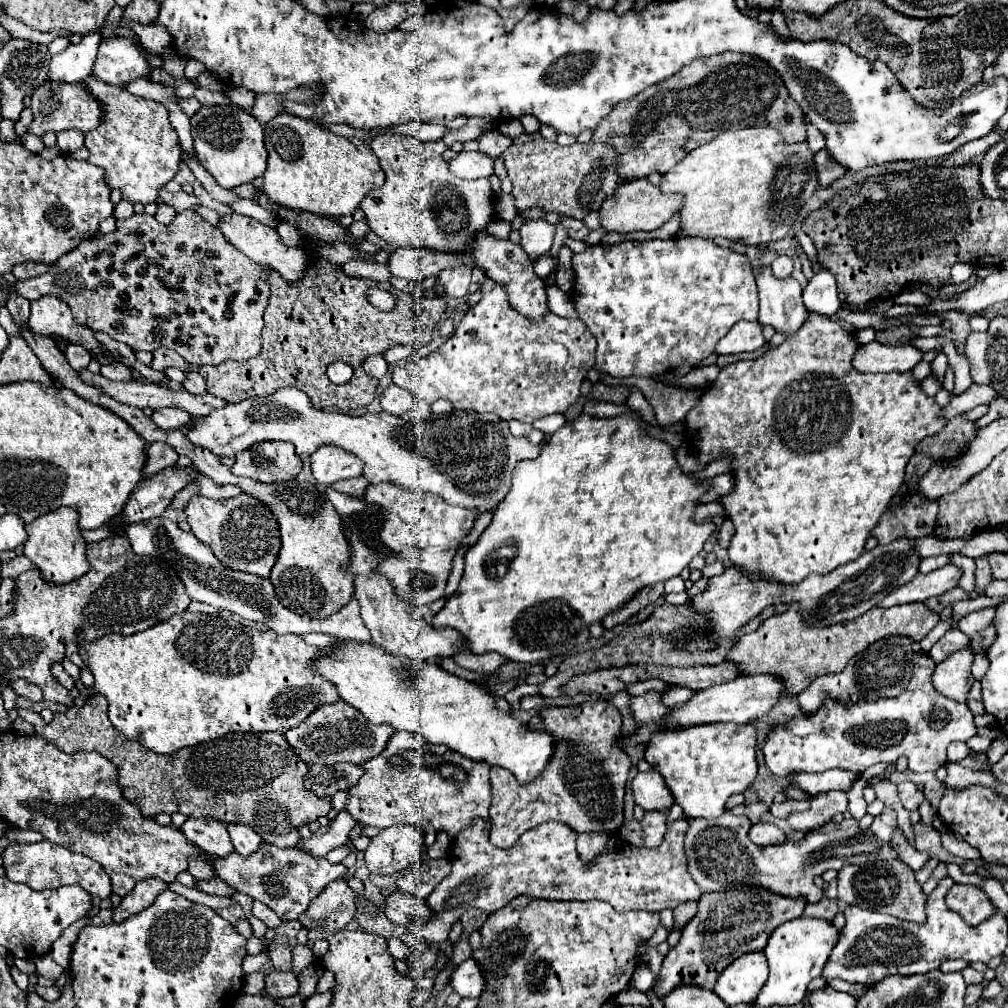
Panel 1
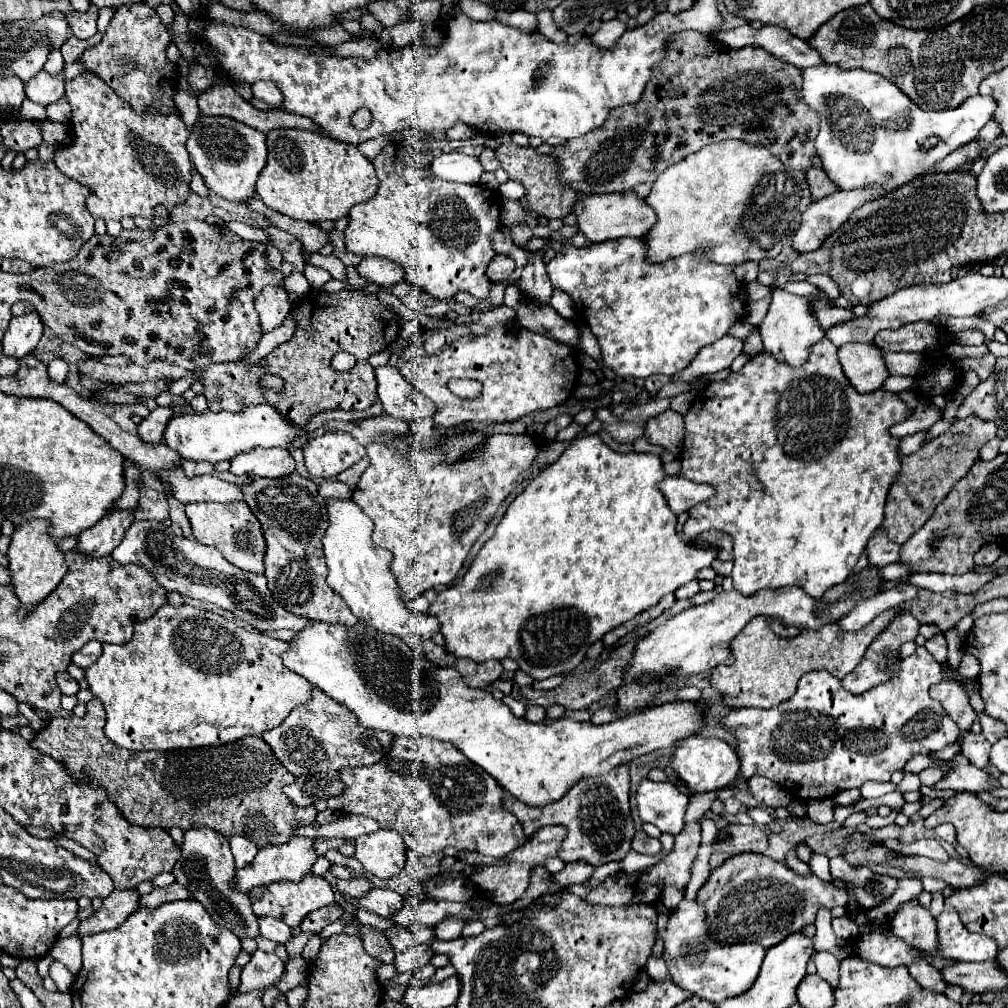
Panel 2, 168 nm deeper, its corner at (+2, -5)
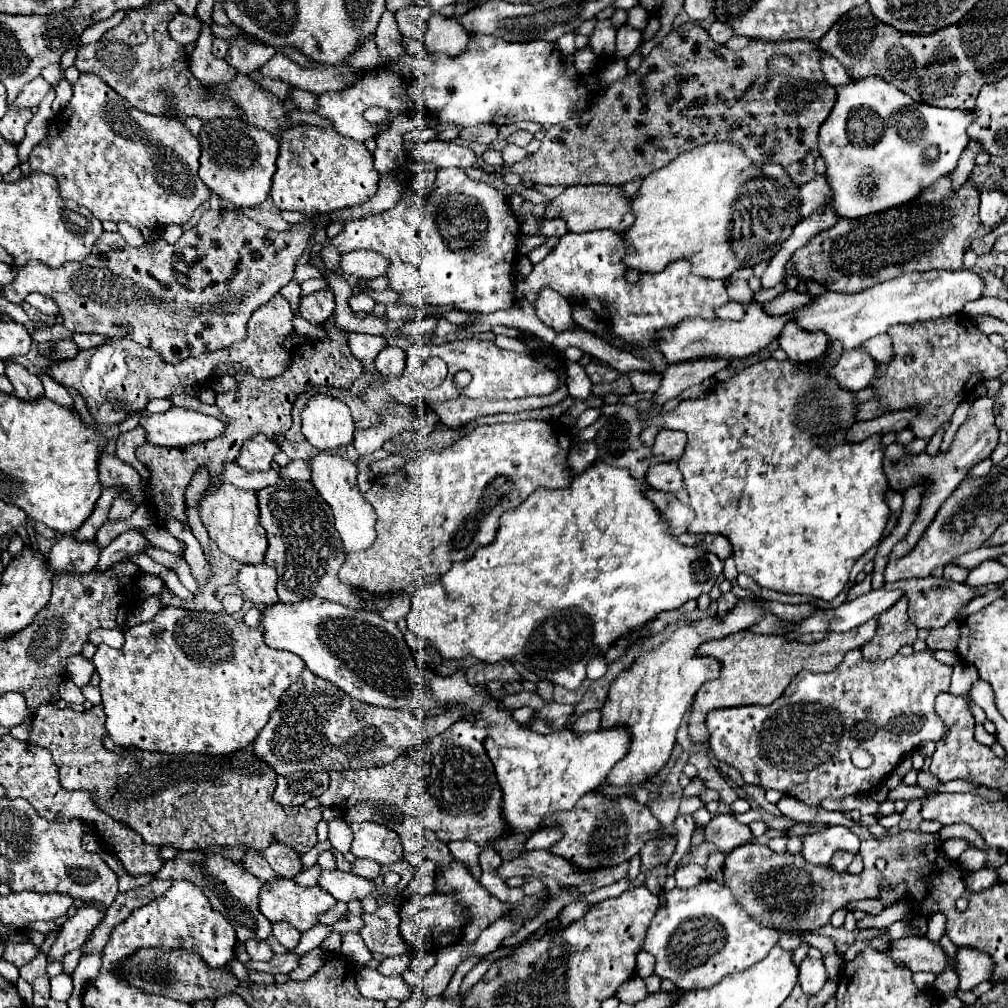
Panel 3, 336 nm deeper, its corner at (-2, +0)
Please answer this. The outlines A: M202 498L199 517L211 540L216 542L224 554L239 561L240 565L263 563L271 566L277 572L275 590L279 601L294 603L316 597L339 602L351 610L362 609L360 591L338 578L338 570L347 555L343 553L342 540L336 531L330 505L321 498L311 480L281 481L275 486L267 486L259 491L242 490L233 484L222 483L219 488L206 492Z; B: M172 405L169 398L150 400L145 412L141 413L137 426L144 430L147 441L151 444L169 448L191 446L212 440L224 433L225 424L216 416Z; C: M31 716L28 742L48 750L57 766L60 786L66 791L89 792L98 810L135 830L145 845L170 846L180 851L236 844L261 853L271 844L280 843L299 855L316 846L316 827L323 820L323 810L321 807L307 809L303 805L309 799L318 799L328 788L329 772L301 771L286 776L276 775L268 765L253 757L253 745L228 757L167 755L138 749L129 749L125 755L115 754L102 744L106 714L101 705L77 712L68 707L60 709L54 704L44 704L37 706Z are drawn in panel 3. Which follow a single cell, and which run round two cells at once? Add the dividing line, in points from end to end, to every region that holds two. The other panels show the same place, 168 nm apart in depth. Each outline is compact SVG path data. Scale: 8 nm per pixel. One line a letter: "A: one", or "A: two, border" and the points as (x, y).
A: two, border (257, 491), (260, 524), (265, 531), (267, 541), (267, 547), (263, 553), (263, 562)
B: two, border (173, 406), (159, 412), (145, 411)
C: two, border (277, 775), (271, 798), (282, 805), (302, 805)

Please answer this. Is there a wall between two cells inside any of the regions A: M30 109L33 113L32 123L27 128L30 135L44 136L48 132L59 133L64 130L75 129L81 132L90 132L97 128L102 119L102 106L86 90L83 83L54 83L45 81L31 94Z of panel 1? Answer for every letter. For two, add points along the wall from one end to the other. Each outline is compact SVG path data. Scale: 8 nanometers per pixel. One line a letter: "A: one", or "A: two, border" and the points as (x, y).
A: one

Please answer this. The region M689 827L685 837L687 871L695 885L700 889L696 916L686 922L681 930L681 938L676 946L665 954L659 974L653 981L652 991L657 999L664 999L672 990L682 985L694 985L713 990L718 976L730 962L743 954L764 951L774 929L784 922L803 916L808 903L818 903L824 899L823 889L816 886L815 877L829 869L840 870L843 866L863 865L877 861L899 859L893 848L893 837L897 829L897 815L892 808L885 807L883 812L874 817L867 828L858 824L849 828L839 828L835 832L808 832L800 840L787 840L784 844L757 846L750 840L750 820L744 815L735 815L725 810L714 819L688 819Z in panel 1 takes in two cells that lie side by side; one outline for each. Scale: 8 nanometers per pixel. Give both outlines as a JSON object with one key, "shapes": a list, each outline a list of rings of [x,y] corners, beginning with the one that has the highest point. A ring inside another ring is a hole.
{"shapes":[[[[885,807],[874,817],[867,828],[858,824],[839,828],[835,832],[808,832],[800,840],[787,840],[784,844],[757,846],[750,840],[750,820],[744,815],[735,815],[725,810],[714,819],[688,819],[685,837],[687,871],[690,872],[700,893],[721,893],[740,885],[757,885],[783,897],[802,896],[808,903],[824,899],[823,889],[816,886],[815,877],[829,869],[840,870],[843,866],[863,865],[877,861],[899,859],[893,848],[897,829],[897,815]]],[[[757,885],[731,887],[721,893],[701,893],[696,916],[686,922],[676,946],[665,954],[652,991],[664,999],[682,985],[713,990],[718,976],[730,962],[743,954],[764,951],[774,929],[803,916],[808,904],[802,896],[783,897]]]]}

